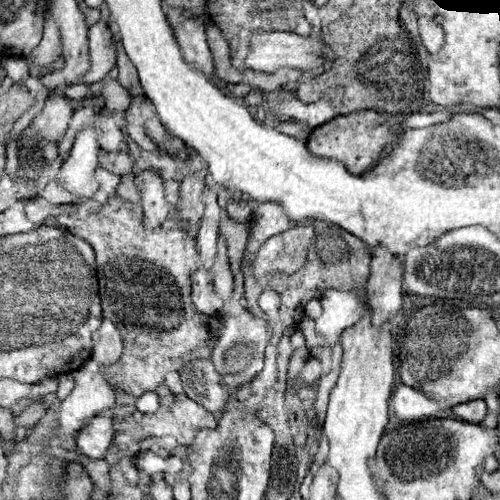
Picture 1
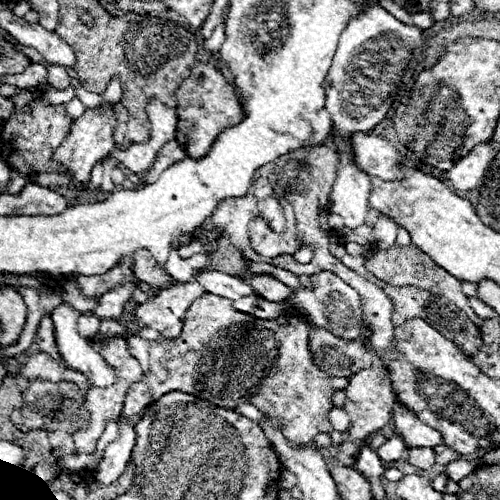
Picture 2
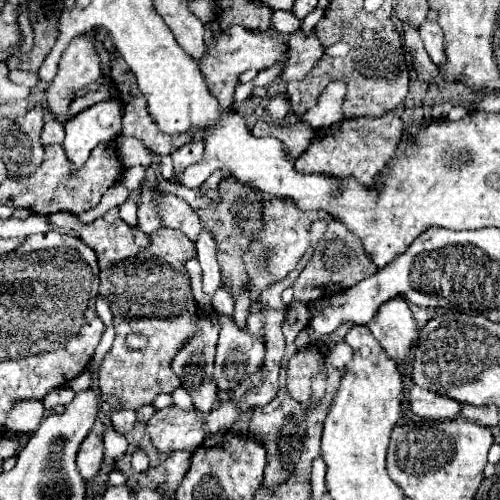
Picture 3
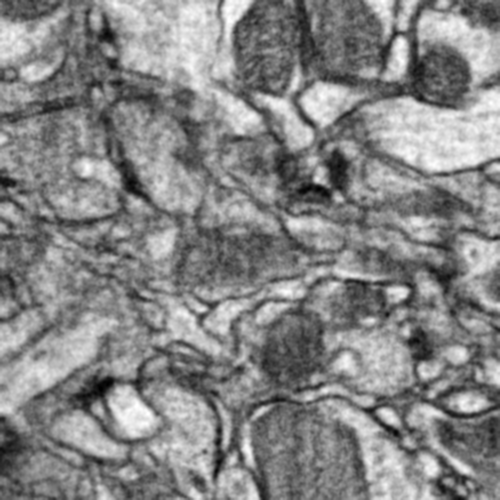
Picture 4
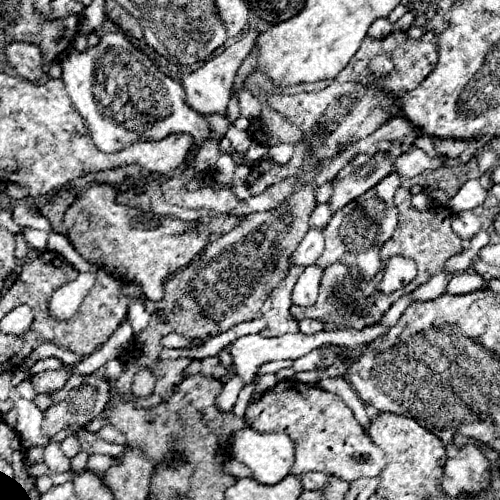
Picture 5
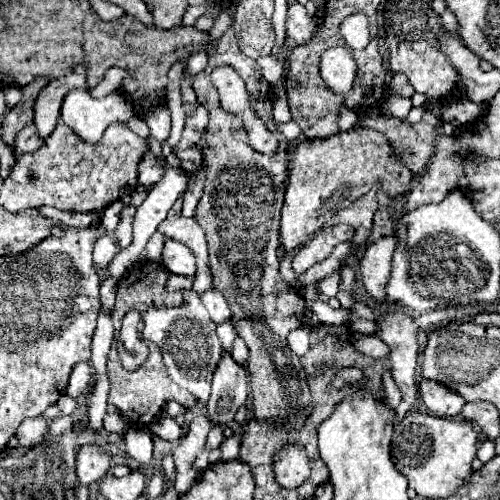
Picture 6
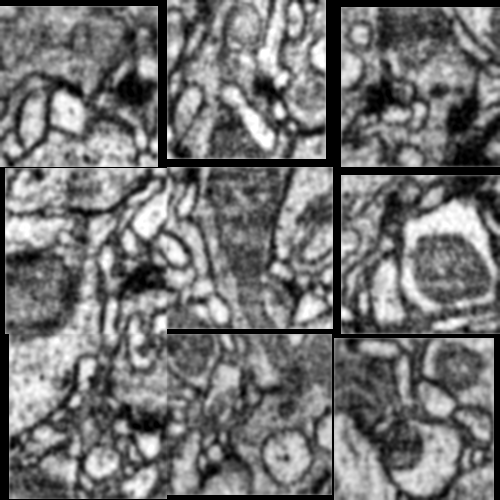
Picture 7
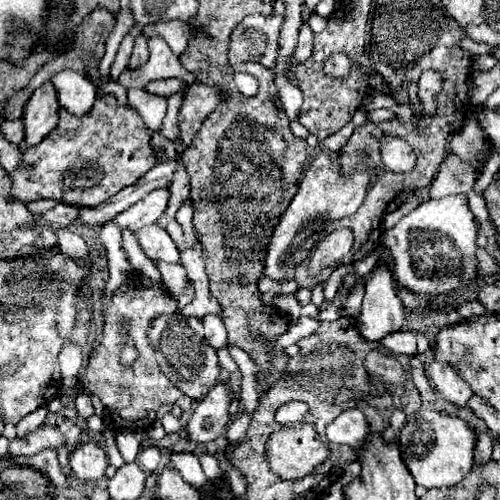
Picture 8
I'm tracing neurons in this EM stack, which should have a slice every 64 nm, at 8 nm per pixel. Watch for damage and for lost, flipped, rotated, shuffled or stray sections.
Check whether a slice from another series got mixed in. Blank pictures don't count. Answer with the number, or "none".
none

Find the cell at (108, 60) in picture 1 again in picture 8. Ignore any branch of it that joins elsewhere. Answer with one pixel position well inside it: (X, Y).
(40, 115)

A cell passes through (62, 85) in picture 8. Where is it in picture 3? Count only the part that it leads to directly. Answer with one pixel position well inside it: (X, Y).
(102, 122)

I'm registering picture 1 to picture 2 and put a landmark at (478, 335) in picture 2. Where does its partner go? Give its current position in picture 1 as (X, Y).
(284, 497)

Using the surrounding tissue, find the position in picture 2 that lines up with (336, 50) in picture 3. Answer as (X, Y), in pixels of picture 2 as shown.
(115, 79)

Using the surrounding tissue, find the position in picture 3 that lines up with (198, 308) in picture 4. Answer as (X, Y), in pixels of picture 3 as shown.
(194, 196)

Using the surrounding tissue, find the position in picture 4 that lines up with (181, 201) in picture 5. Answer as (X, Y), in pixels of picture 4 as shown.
(231, 168)

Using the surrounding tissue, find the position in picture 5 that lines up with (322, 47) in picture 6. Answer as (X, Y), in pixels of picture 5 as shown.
(53, 337)

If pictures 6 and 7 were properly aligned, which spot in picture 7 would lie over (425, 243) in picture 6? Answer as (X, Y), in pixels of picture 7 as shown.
(432, 251)

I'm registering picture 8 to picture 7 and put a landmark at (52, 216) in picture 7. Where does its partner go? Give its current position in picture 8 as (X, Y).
(42, 209)

